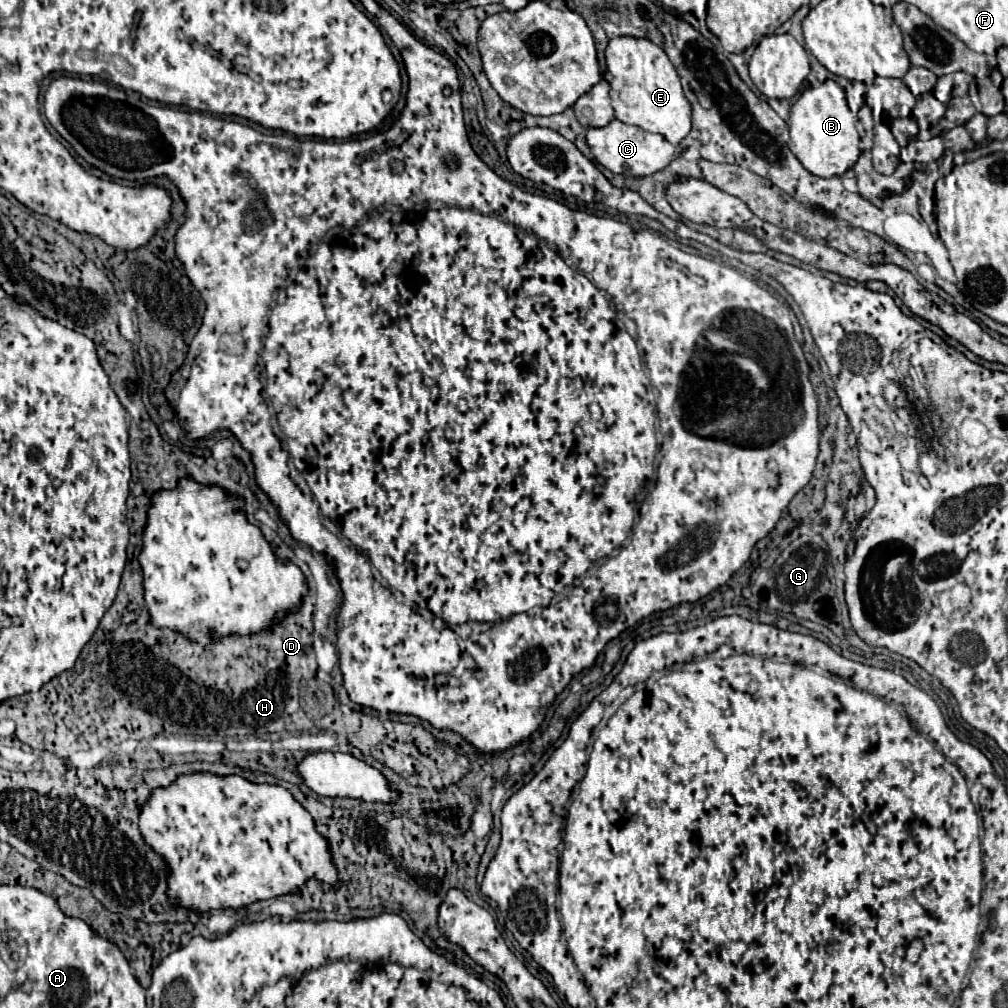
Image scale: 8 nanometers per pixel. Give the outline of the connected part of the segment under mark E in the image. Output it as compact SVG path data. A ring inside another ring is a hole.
M636 37L612 39L606 47L606 65L616 119L650 133L658 133L674 145L678 145L690 133L690 103L682 93L680 77L674 65L658 45L654 45L650 39Z

